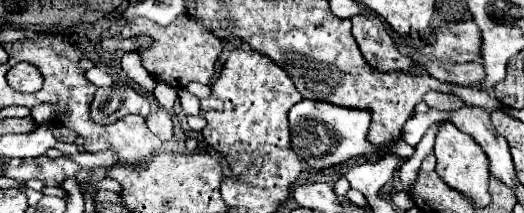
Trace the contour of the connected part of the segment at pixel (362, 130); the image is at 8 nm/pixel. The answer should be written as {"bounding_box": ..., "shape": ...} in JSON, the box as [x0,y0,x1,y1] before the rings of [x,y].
{"bounding_box":[288,100,414,168],"shape":[[[302,100],[294,108],[290,108],[288,114],[290,120],[290,136],[292,136],[292,150],[306,160],[314,168],[330,168],[336,164],[342,164],[354,156],[362,156],[368,152],[380,152],[380,154],[398,154],[402,158],[414,156],[414,146],[406,146],[404,140],[398,140],[392,144],[392,148],[378,148],[366,140],[366,132],[370,126],[370,114],[366,110],[352,110],[352,108],[340,108],[328,102],[316,102],[316,100]]]}

